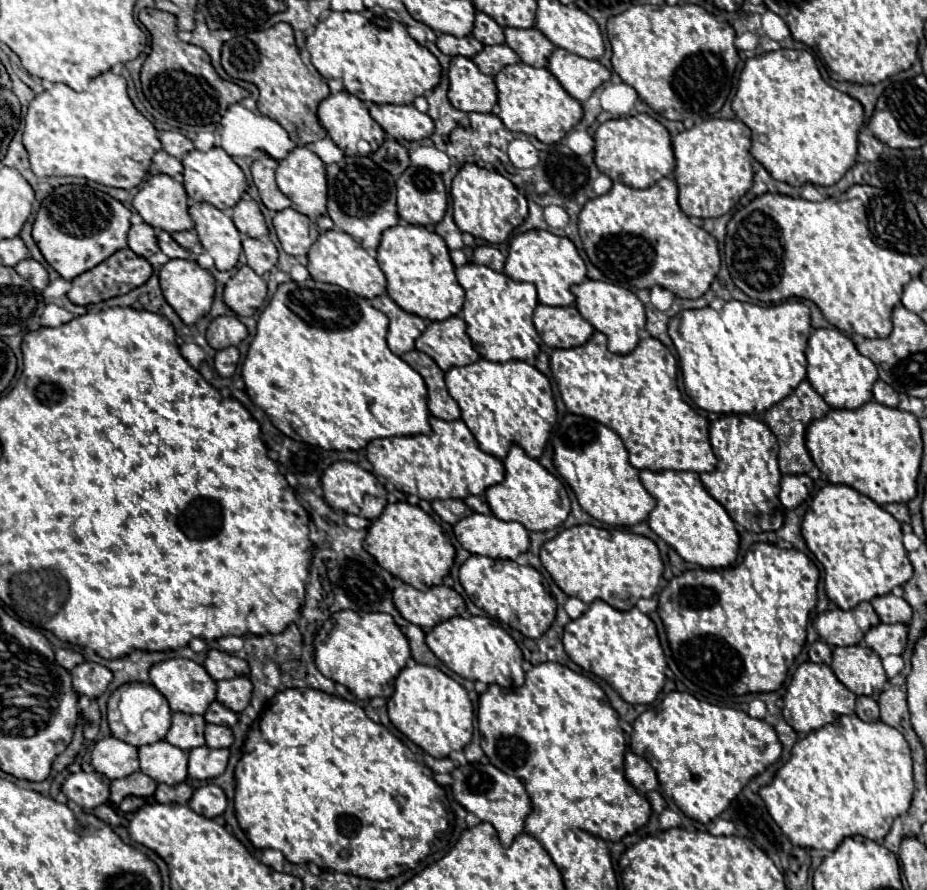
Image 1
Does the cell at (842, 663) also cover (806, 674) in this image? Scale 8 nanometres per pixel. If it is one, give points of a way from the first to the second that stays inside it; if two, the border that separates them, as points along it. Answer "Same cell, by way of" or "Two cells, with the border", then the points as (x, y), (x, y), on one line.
Two cells, with the border (831, 666), (837, 679), (857, 696)

